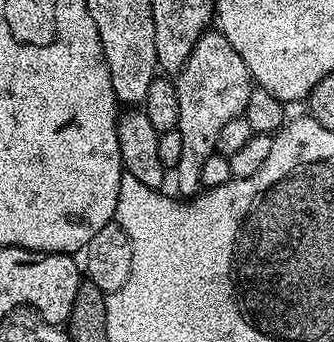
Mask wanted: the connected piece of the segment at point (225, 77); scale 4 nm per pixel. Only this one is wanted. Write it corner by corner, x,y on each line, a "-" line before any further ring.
220,29
204,31
199,41
195,41
195,49
191,49
191,57
187,57
180,71
176,72
175,82
179,97
179,121
175,129
179,137
183,137
183,157
179,157
179,165
175,169
175,175
181,178
176,194
193,197
202,190
203,161
217,151
223,125
244,115
247,97
251,97
255,84
247,65
243,65
243,57
235,53
235,45
227,41

